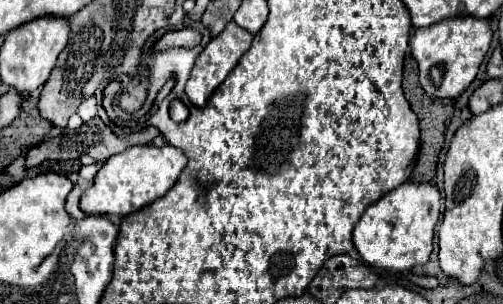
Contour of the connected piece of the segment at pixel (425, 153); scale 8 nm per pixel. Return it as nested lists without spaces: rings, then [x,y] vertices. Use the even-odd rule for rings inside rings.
[[[406,54],[406,62],[404,62],[404,92],[406,92],[406,98],[412,106],[412,110],[418,114],[418,120],[420,120],[420,130],[422,130],[422,146],[420,146],[420,152],[418,152],[418,162],[412,170],[412,180],[414,182],[430,182],[434,176],[436,176],[436,162],[438,162],[438,154],[444,146],[444,134],[446,134],[446,118],[448,118],[448,124],[452,120],[452,112],[454,112],[454,100],[448,100],[448,98],[430,98],[422,86],[418,86],[418,64],[414,62],[414,56],[412,54]]]

